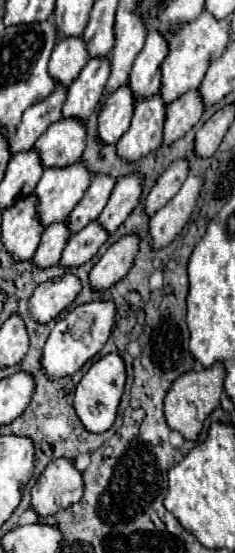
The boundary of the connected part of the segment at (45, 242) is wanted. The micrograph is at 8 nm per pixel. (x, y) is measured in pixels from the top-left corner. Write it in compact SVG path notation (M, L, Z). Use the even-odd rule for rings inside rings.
M54 222L50 224L44 234L42 234L42 240L40 240L40 246L34 254L34 262L40 266L40 268L48 268L48 266L54 266L60 262L60 256L62 256L62 250L66 248L68 240L70 240L72 232L64 222Z

